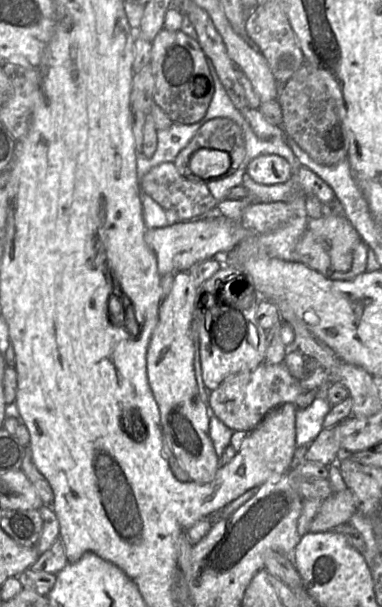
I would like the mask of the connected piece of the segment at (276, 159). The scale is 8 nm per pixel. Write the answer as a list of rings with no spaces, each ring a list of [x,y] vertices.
[[[263,154],[254,158],[246,173],[257,183],[263,185],[283,184],[293,175],[290,163],[276,154]]]

